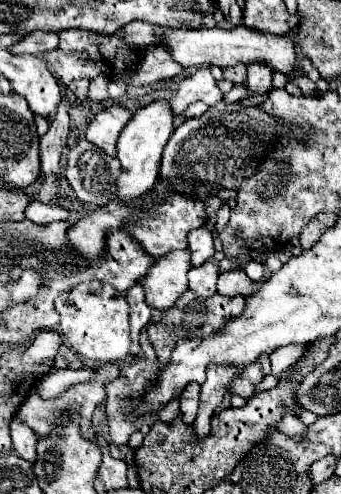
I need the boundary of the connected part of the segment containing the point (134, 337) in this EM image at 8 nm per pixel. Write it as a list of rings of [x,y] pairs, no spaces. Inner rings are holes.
[[[133,285],[127,291],[127,303],[129,303],[129,323],[131,323],[131,355],[139,353],[139,331],[151,321],[151,309],[145,303],[141,285]]]

